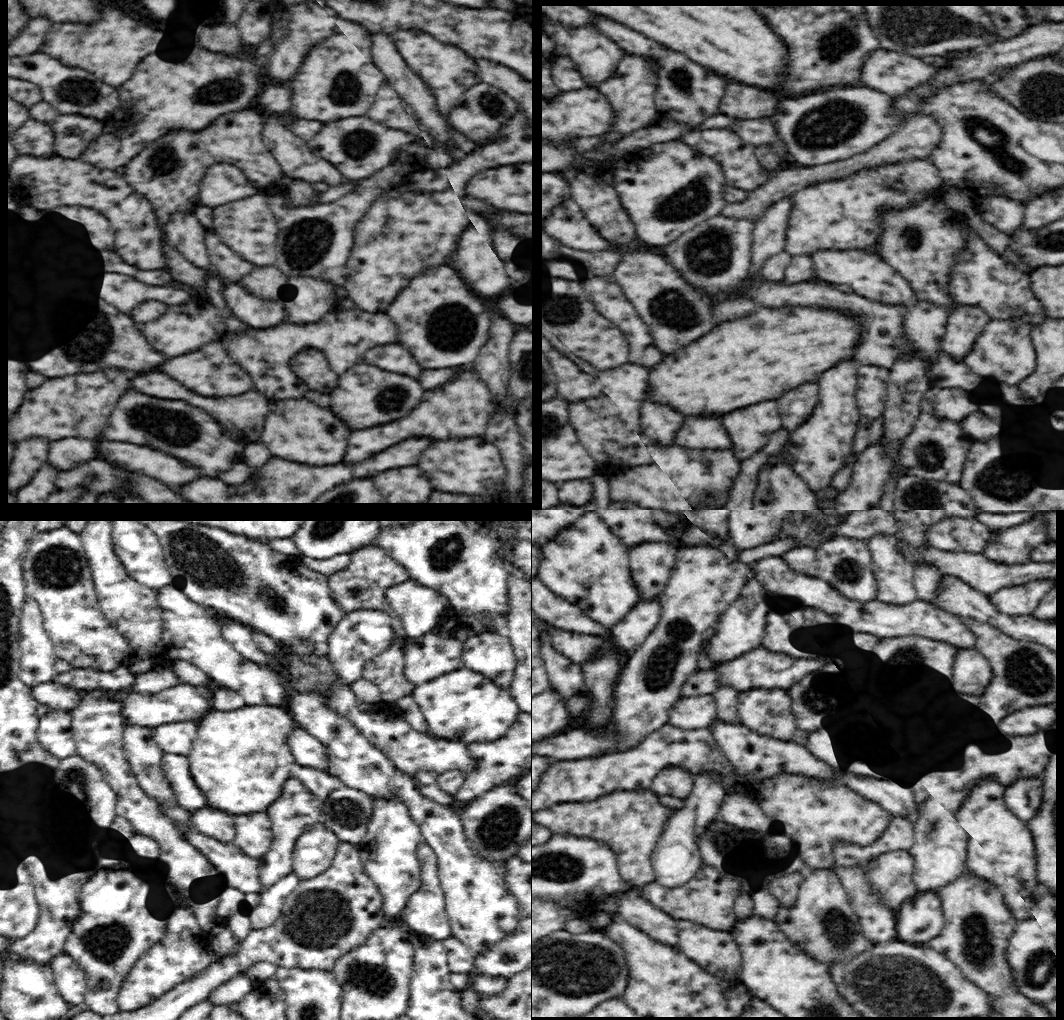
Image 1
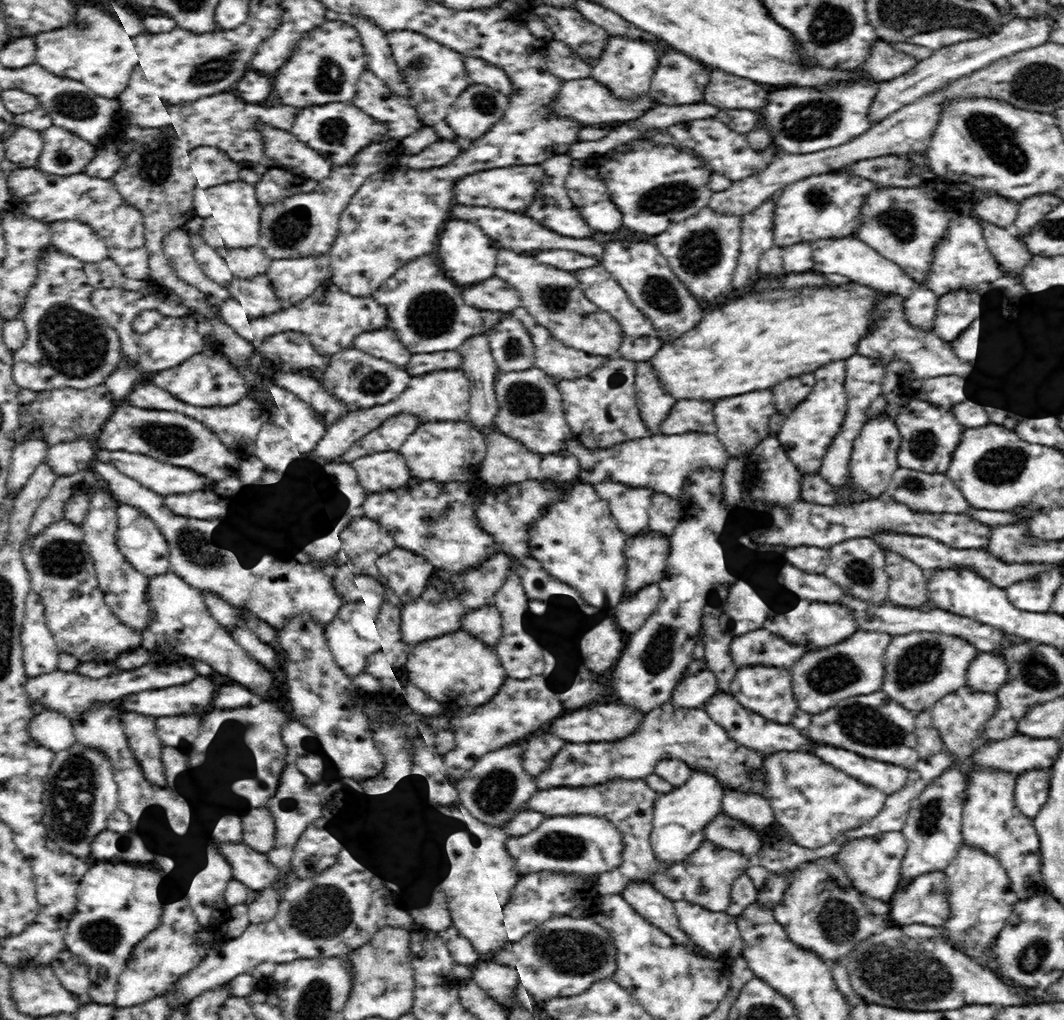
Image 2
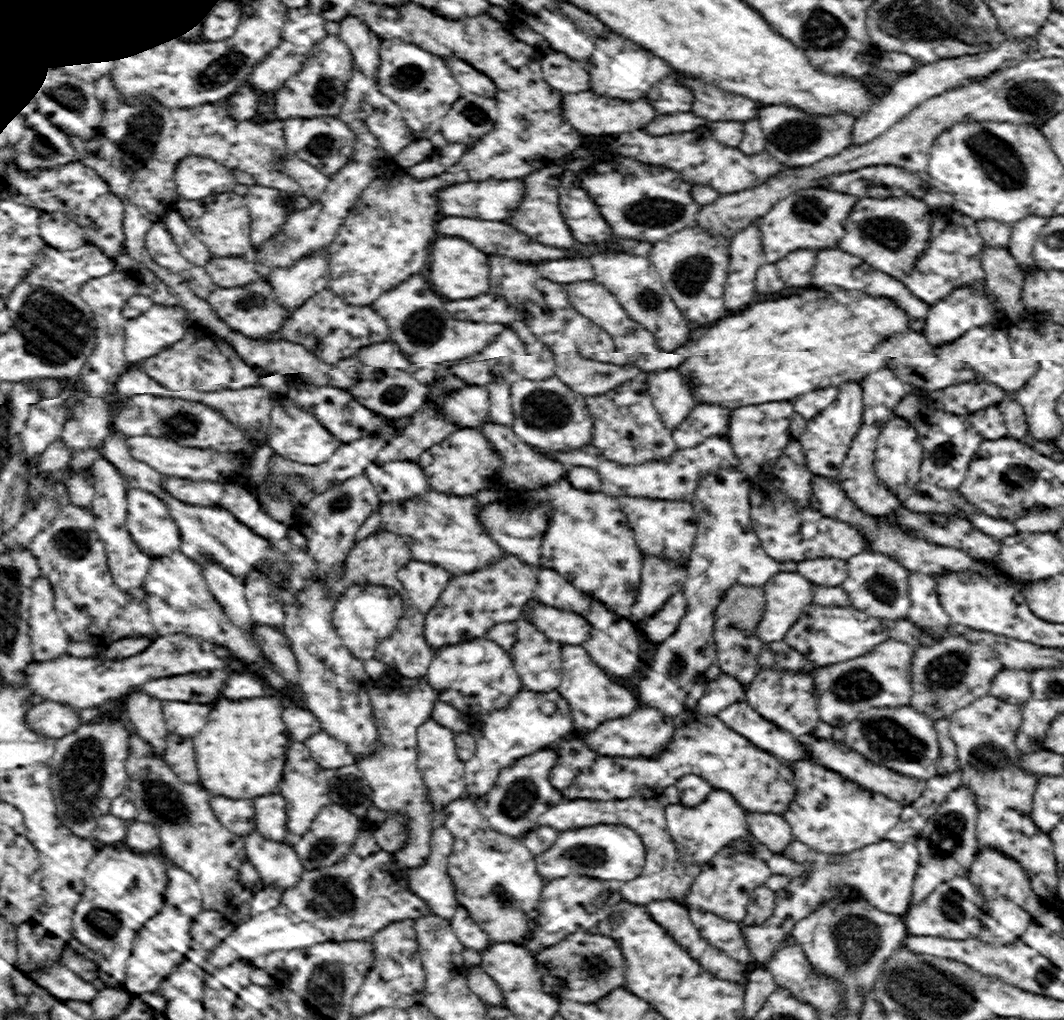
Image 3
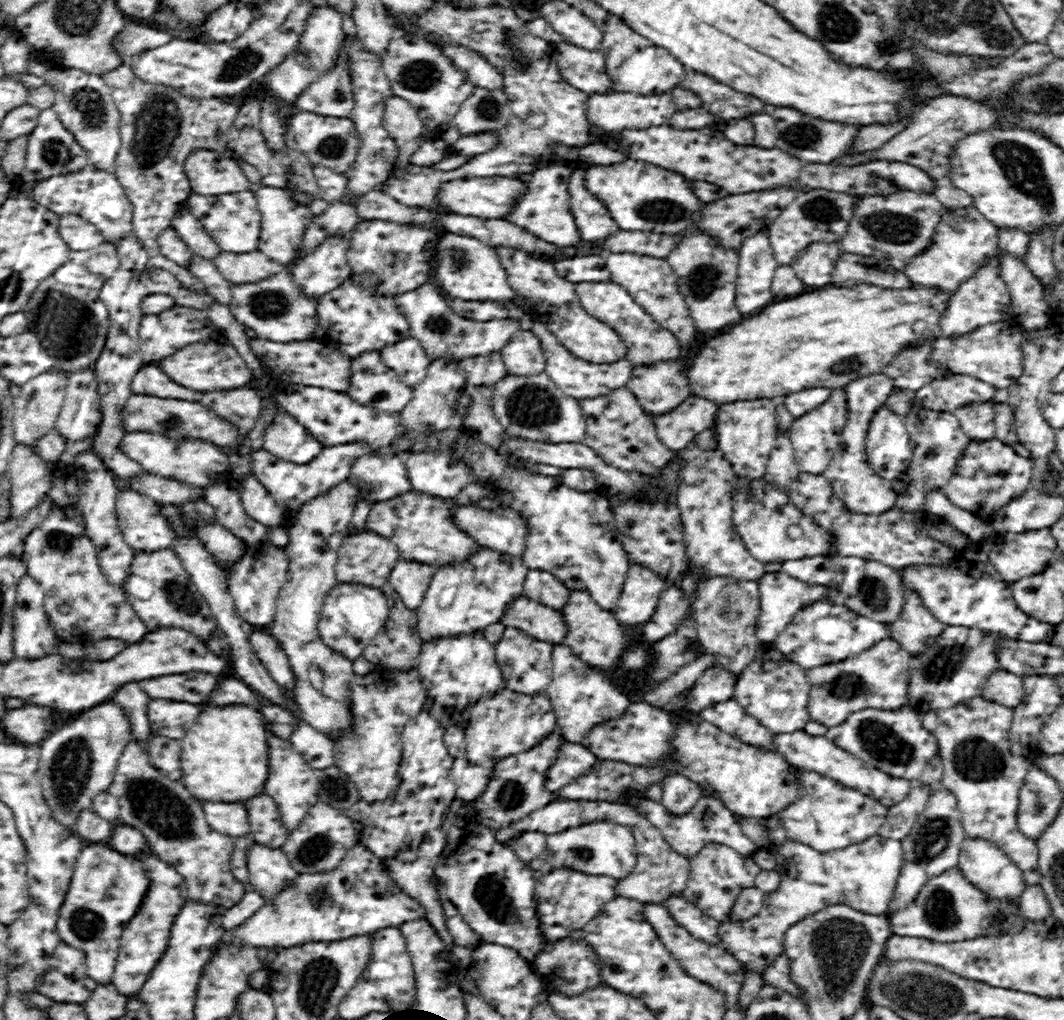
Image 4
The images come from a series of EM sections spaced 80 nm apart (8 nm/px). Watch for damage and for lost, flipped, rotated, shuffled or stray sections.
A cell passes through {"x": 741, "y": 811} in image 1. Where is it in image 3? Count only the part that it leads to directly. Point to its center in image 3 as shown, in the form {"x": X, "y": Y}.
{"x": 770, "y": 829}

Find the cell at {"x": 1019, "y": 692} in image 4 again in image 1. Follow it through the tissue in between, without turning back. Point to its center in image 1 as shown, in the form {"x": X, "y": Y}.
{"x": 972, "y": 672}

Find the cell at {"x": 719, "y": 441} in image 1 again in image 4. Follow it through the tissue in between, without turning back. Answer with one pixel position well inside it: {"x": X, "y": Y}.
{"x": 679, "y": 428}

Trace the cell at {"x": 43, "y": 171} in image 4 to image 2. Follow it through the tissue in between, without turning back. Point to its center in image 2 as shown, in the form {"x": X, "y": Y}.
{"x": 64, "y": 153}

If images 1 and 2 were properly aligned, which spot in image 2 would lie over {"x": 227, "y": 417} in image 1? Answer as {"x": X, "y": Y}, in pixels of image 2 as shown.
{"x": 218, "y": 429}

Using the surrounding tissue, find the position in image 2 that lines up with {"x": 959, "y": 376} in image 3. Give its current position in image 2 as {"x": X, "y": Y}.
{"x": 941, "y": 364}

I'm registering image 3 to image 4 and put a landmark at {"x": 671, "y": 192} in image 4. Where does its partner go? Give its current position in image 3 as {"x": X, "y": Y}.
{"x": 658, "y": 193}

